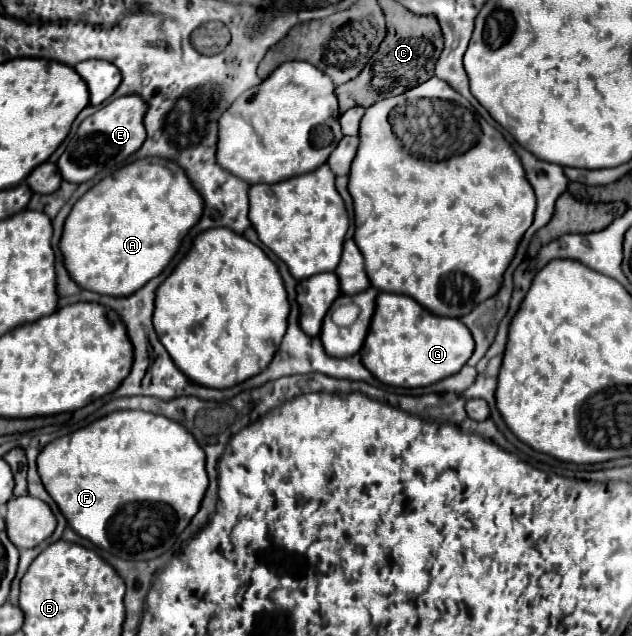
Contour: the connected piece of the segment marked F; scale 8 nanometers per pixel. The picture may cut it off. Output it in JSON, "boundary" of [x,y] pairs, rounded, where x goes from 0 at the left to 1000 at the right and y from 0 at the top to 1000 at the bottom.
{"boundary":[[[193,645],[193,648],[177,648],[108,686],[89,689],[82,692],[63,714],[60,714],[60,745],[66,752],[66,761],[73,767],[73,774],[82,780],[82,786],[92,792],[95,805],[101,808],[101,814],[108,818],[108,827],[130,846],[139,846],[146,855],[152,855],[161,865],[171,865],[174,871],[180,871],[184,877],[193,881],[241,881],[250,877],[256,868],[263,868],[266,862],[272,862],[272,855],[278,852],[282,840],[301,824],[304,811],[313,805],[316,789],[323,783],[323,774],[329,767],[329,748],[323,739],[323,711],[320,704],[310,698],[307,686],[301,679],[294,679],[294,673],[288,673],[282,664],[263,657],[263,654],[250,654],[250,651],[234,651],[234,648],[222,648],[222,645]]]}

